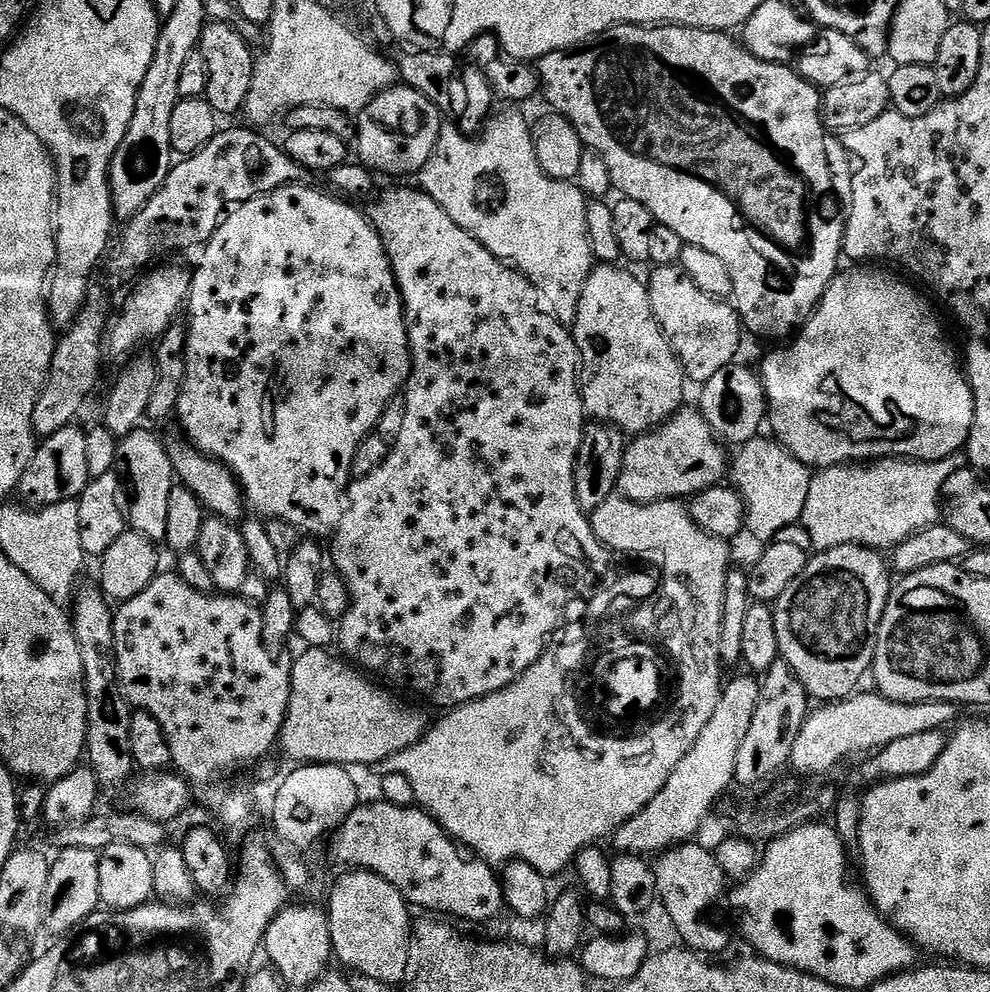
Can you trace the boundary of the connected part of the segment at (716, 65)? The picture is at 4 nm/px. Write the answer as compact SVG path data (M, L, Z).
M623 24L617 28L611 28L601 34L594 36L586 44L579 44L576 48L567 48L566 50L558 50L554 54L546 54L538 61L538 71L540 73L540 86L542 96L548 99L548 104L553 113L557 116L565 116L569 122L578 130L578 134L582 138L585 149L597 152L604 159L606 166L610 170L610 178L612 186L621 197L633 200L634 202L642 202L642 206L646 206L646 210L650 210L650 214L655 218L657 224L666 226L670 230L674 230L674 234L678 234L678 238L682 238L682 242L690 246L702 246L702 250L708 251L718 257L726 270L730 270L730 282L732 283L731 299L734 301L734 307L740 313L740 323L745 329L748 328L756 336L761 336L764 340L776 340L772 342L784 342L793 334L803 328L804 323L812 317L812 311L820 304L820 299L826 294L826 290L830 286L830 282L841 267L842 253L844 250L844 225L845 217L842 215L842 204L836 201L836 196L832 193L832 172L828 169L828 144L824 141L826 129L824 127L824 118L820 114L820 102L822 99L821 89L813 86L810 82L806 82L801 78L795 67L775 64L774 62L762 62L760 58L754 58L748 49L744 47L739 39L731 40L728 32L711 32L705 28L678 28L675 26L645 26L642 24Z

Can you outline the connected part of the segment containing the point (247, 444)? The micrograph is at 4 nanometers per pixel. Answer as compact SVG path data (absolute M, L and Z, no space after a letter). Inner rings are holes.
M307 183L290 184L286 188L279 188L273 192L267 192L261 196L256 196L252 200L246 201L244 204L235 205L221 220L216 233L208 239L208 243L203 245L202 251L199 253L200 265L194 268L192 272L192 289L188 295L186 305L186 323L188 325L188 341L186 342L186 352L184 354L184 389L178 398L178 406L176 407L176 416L180 424L185 428L187 439L200 452L205 452L207 456L214 460L225 464L240 481L240 487L246 497L247 503L252 504L257 513L264 518L275 518L285 520L287 524L294 528L300 529L301 533L311 534L313 537L325 538L331 537L337 526L340 524L340 519L344 517L346 507L346 493L350 481L353 479L352 463L358 454L360 443L367 438L371 432L377 431L380 419L384 416L384 411L388 408L388 403L392 399L401 395L402 389L408 383L408 377L412 375L412 352L408 349L408 327L404 321L404 303L400 297L400 288L396 285L394 278L394 270L390 266L390 258L384 249L384 243L380 235L374 230L374 226L368 221L367 215L363 211L360 212L355 208L355 203L349 202L347 199L341 198L339 195L331 194L327 196L324 192L319 192L316 188L308 188Z

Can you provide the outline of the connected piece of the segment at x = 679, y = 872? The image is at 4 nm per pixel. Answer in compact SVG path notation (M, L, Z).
M689 842L679 844L674 848L669 848L666 852L661 852L651 861L653 876L656 879L656 895L658 900L664 904L666 910L670 912L674 925L677 927L679 939L691 951L701 954L712 954L708 952L724 952L728 948L728 932L724 928L719 928L716 924L707 924L704 921L704 915L708 912L708 907L715 902L716 899L723 897L726 892L726 877L722 870L722 866L716 861L715 855L711 851L708 852L702 845L697 842Z

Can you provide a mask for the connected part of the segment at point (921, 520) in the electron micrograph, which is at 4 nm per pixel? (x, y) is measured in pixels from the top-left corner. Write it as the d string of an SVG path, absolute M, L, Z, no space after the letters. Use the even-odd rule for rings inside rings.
M957 454L948 456L944 460L917 460L915 458L881 458L875 462L865 463L863 466L857 466L855 463L837 464L835 468L821 468L815 473L810 482L810 494L807 495L806 506L802 512L799 523L804 526L804 532L808 535L807 543L813 544L813 549L823 550L826 548L837 548L838 546L846 546L847 544L864 544L868 548L877 550L892 550L897 545L909 539L912 535L918 534L920 531L926 530L928 527L937 523L942 516L942 493L944 491L944 483L946 478L950 478L950 474L954 474L960 468L969 467L967 455Z

